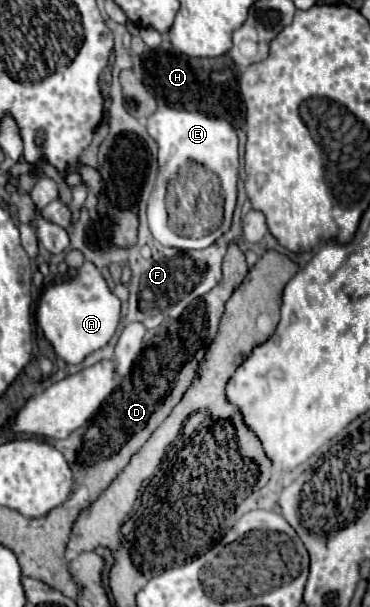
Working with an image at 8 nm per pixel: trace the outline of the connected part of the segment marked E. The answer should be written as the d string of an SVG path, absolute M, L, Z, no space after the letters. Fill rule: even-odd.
M161 105L149 119L147 119L147 133L155 139L155 143L159 145L159 173L155 175L153 181L153 193L149 197L149 205L147 205L147 219L149 219L149 229L153 233L153 237L165 245L165 247L175 247L175 249L205 249L209 245L213 245L223 233L227 233L231 229L231 221L233 221L233 211L235 211L235 203L237 203L237 179L239 179L239 139L237 139L237 131L233 127L233 123L225 117L215 117L203 111L181 111L181 109L173 109L167 105ZM193 159L197 163L203 163L205 167L209 167L211 171L215 171L221 179L223 191L225 191L225 215L223 221L219 225L217 231L213 231L213 235L205 235L205 237L181 237L177 235L169 225L167 225L167 211L165 211L165 187L167 181L177 173L177 169L187 161Z

